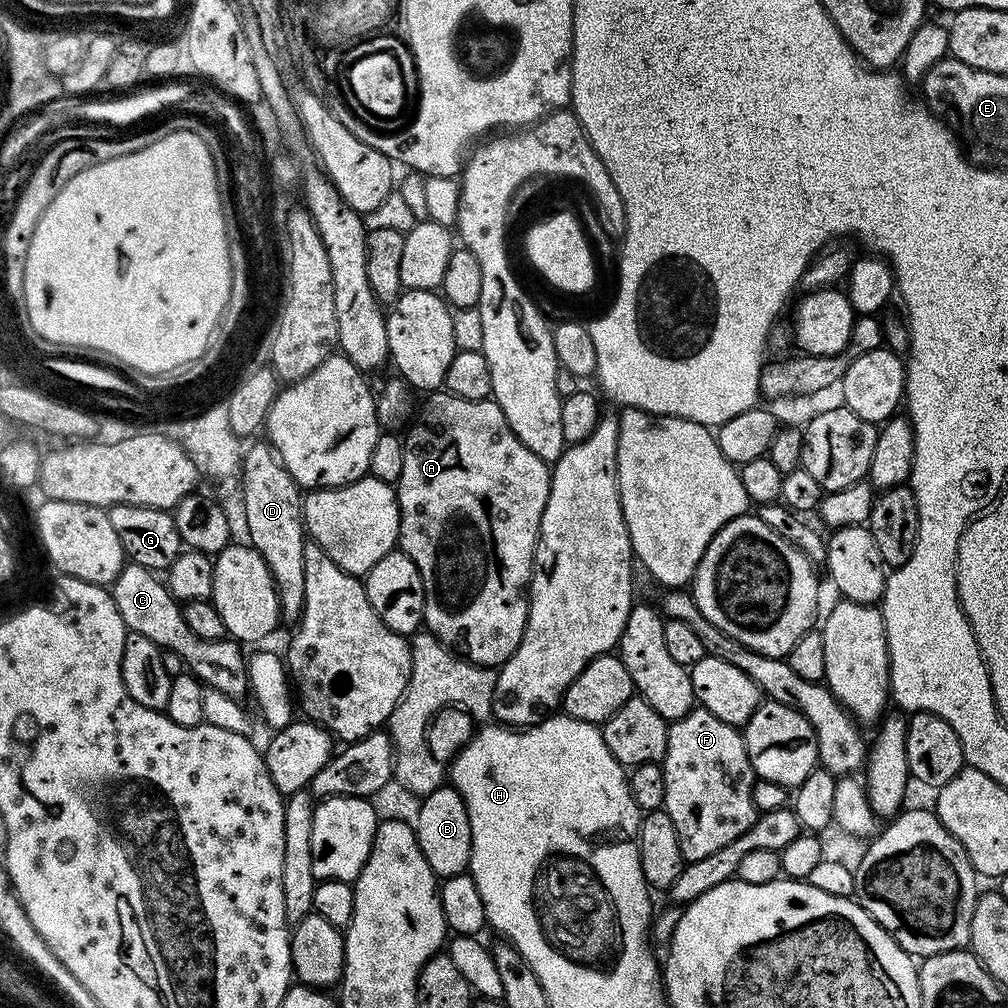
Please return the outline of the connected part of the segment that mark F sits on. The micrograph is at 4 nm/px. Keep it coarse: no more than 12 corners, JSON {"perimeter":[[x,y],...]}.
{"perimeter":[[693,708],[669,723],[662,810],[685,861],[750,830],[743,731]]}

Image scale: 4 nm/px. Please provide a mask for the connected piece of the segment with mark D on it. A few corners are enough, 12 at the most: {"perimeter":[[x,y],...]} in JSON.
{"perimeter":[[267,442],[238,479],[247,543],[268,563],[281,621],[306,598],[302,489]]}

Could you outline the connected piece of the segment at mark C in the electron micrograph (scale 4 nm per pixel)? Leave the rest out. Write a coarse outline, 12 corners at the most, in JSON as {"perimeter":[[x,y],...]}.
{"perimeter":[[128,562],[111,583],[124,627],[178,654],[209,689],[250,692],[231,638],[198,638],[167,583]]}

